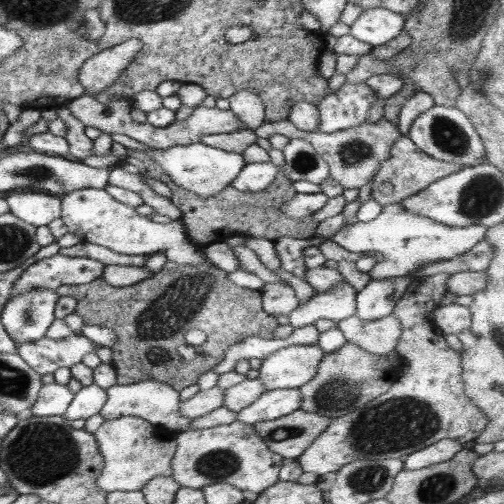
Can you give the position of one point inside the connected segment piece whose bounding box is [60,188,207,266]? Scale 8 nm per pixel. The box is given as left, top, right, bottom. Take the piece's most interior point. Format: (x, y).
(91, 213)

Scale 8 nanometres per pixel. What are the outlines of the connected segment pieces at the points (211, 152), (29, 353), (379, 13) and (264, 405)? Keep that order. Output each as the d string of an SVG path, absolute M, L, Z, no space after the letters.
M202 143L178 144L170 148L149 149L144 152L148 153L178 186L202 198L208 198L230 186L246 163L240 153L226 152Z
M74 334L66 339L54 341L42 338L36 342L18 345L17 353L40 375L52 374L57 369L79 364L86 353L95 352L101 363L112 364L110 347L98 345L82 335Z
M367 8L351 26L350 34L371 44L386 44L405 28L405 16L388 8Z
M297 388L266 390L250 406L237 412L237 420L253 425L292 414L300 405L301 392Z

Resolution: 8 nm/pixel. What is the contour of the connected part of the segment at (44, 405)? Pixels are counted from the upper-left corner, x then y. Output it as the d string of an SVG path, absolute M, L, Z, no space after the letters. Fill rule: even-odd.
M56 382L44 385L39 390L36 402L31 406L31 412L36 416L64 416L75 393L68 385Z

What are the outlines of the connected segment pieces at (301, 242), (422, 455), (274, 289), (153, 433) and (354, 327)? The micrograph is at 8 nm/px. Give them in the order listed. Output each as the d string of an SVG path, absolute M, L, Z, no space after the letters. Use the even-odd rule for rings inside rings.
M281 236L275 240L276 252L281 262L281 268L299 276L305 280L305 270L308 269L304 265L302 250L308 246L319 246L324 238L308 238L299 239L291 236Z
M438 440L435 444L406 456L403 467L408 470L418 470L433 464L445 463L446 460L450 460L460 450L463 450L463 445L456 440Z
M266 283L260 291L263 310L271 316L288 316L299 306L294 289L286 283Z
M140 416L105 420L94 433L104 468L97 485L106 492L141 491L155 476L172 476L171 460L177 448L177 432L156 427Z
M353 315L341 320L340 323L320 319L316 320L313 326L319 332L338 328L348 343L375 355L388 355L396 352L402 333L400 323L393 315L380 320L362 320Z

